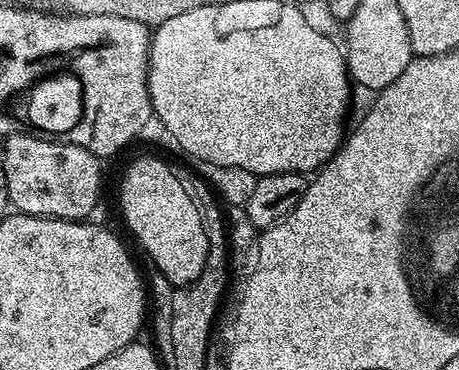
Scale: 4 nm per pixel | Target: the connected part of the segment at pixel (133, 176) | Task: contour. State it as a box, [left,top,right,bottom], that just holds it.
[119,155,207,289]

